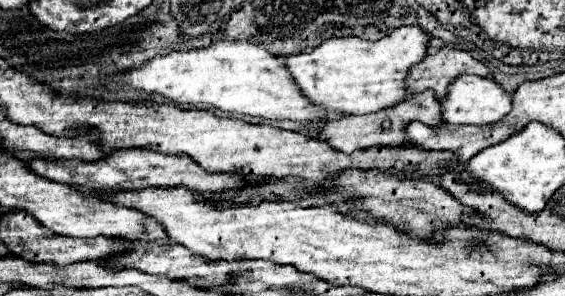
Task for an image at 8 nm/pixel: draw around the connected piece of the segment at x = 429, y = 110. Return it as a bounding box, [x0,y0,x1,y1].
[319,90,443,152]

